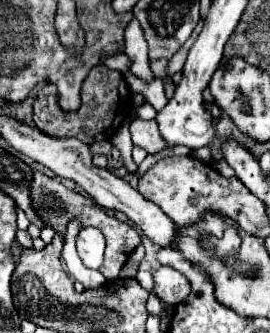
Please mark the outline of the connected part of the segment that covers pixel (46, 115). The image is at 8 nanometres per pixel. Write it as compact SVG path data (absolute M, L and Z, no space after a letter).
M96 65L90 69L88 77L82 83L82 105L74 113L66 113L58 105L54 85L46 85L42 93L36 95L34 101L34 123L40 131L54 137L78 137L84 143L94 143L102 139L110 139L112 133L122 125L122 121L130 115L132 109L132 91L122 73L110 71L104 65Z

